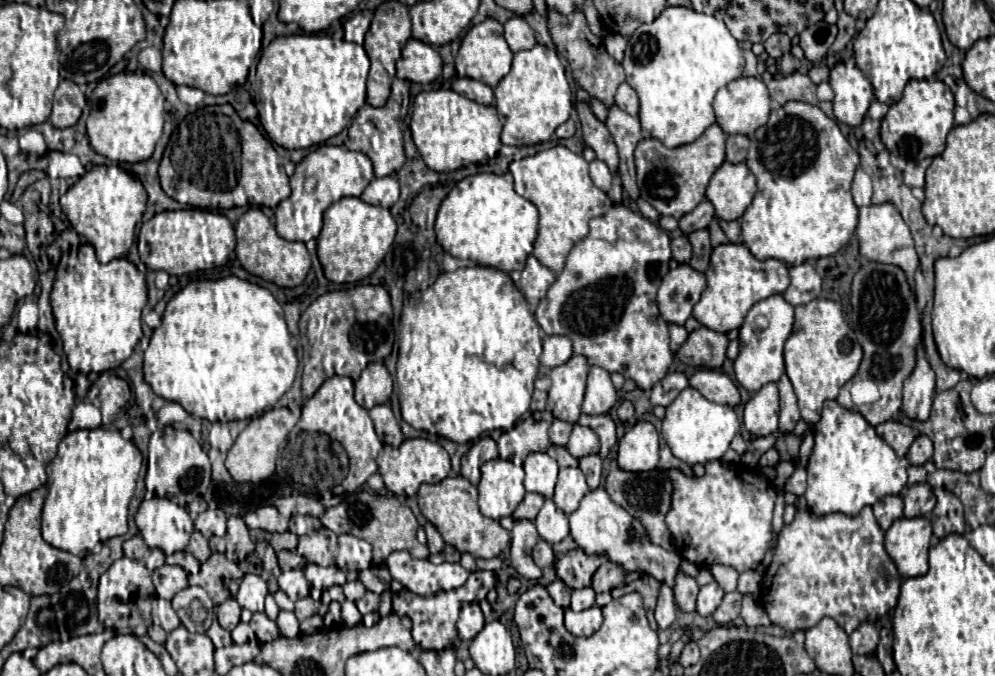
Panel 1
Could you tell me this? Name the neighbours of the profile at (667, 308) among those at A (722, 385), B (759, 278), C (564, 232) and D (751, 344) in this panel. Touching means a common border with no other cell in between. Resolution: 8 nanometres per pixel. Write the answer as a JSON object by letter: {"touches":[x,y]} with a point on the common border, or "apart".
{"A":"apart","B":{"touches":[701,293]},"C":"apart","D":"apart"}

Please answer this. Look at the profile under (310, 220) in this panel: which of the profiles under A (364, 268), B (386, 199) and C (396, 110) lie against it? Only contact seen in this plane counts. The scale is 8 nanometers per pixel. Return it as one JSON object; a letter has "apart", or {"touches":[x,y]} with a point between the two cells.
{"A":{"touches":[329,206]},"B":{"touches":[366,186]},"C":{"touches":[363,154]}}

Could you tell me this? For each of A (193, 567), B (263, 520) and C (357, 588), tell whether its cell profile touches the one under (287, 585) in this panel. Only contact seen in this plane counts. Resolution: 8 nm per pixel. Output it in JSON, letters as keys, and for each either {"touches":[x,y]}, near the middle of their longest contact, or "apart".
{"A":"apart","B":"apart","C":"apart"}

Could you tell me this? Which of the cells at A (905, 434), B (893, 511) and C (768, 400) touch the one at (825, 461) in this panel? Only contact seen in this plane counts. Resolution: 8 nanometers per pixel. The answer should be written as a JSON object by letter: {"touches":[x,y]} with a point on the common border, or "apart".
{"A":{"touches":[887,444]},"B":{"touches":[885,496]},"C":"apart"}

